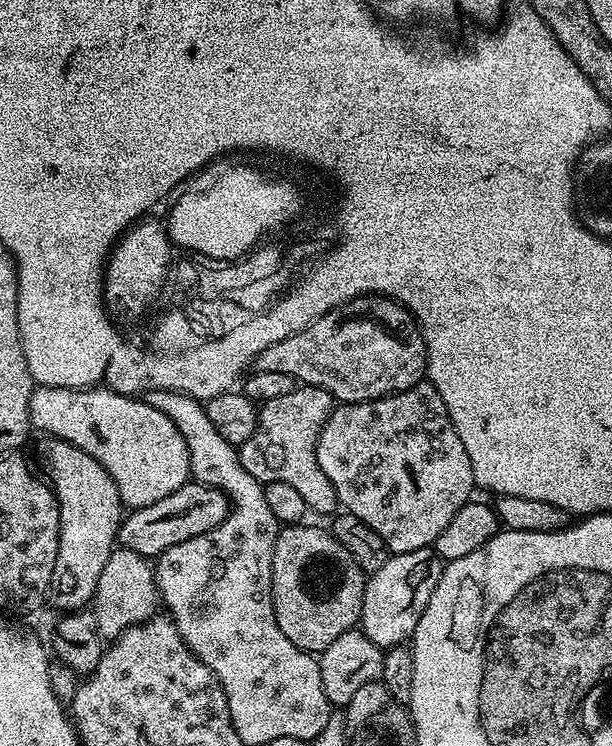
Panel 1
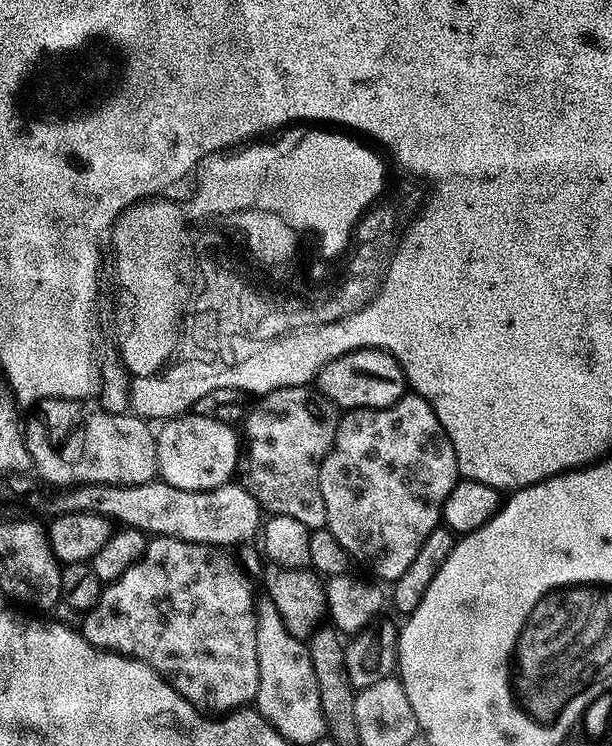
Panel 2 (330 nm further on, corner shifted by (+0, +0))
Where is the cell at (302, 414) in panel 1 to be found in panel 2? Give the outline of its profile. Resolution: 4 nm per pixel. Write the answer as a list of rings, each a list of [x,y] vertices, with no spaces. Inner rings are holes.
[[[312,386],[283,388],[268,392],[255,401],[242,424],[246,437],[246,455],[242,460],[242,483],[254,494],[261,509],[273,516],[285,516],[302,522],[302,526],[323,528],[326,525],[326,502],[322,502],[320,471],[326,454],[331,450],[340,425],[341,413],[331,400],[327,400]]]

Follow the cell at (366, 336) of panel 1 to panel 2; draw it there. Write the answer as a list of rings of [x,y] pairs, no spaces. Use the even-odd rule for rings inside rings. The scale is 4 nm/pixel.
[[[363,348],[347,352],[342,358],[332,360],[314,381],[315,387],[327,400],[331,400],[340,410],[351,410],[353,408],[385,408],[394,402],[398,402],[406,394],[406,381],[402,366],[388,352],[377,348]]]

